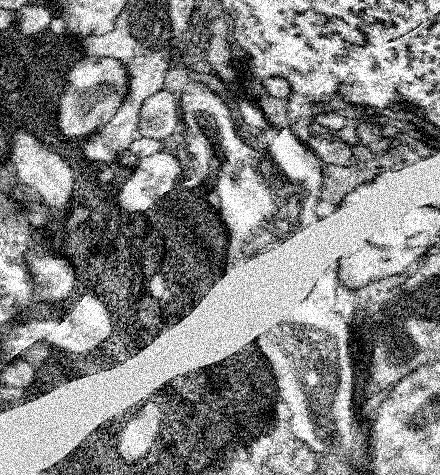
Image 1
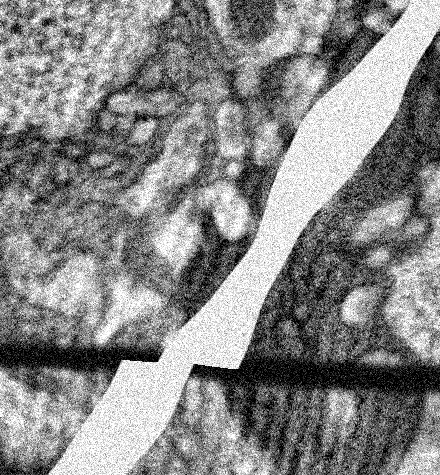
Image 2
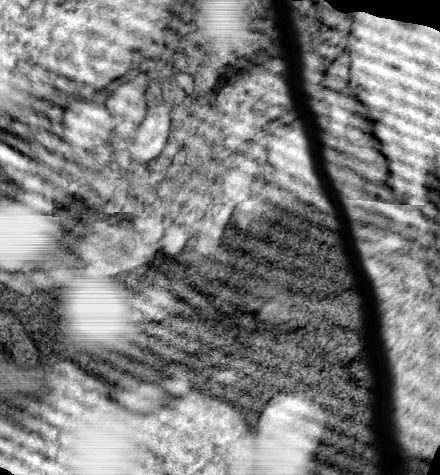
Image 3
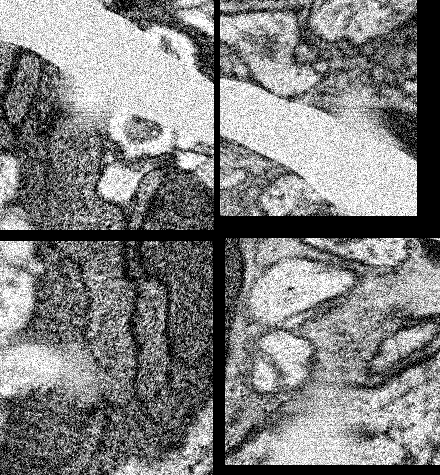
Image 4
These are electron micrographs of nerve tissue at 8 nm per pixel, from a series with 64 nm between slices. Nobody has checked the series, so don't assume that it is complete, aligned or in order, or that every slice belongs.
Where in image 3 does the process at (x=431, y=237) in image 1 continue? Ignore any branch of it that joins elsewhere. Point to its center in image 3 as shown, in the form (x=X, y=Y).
(x=300, y=151)

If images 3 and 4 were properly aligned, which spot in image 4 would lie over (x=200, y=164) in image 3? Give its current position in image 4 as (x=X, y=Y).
(x=253, y=174)

